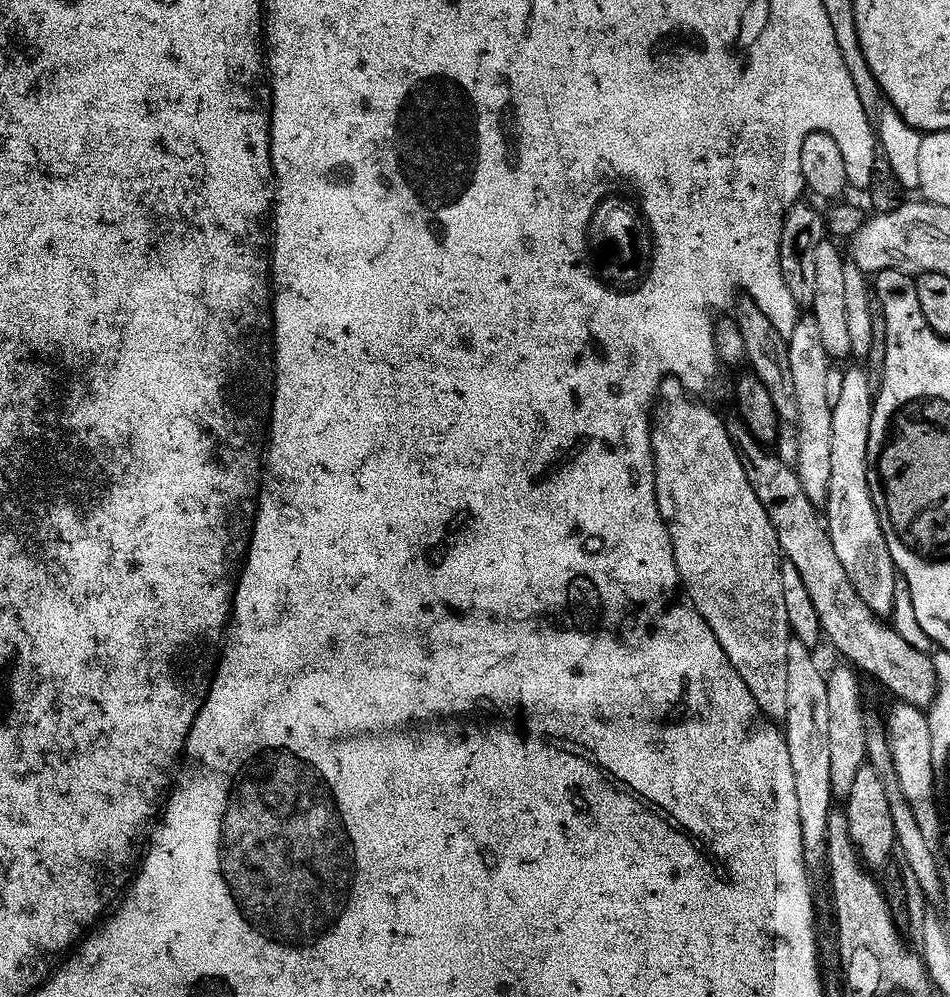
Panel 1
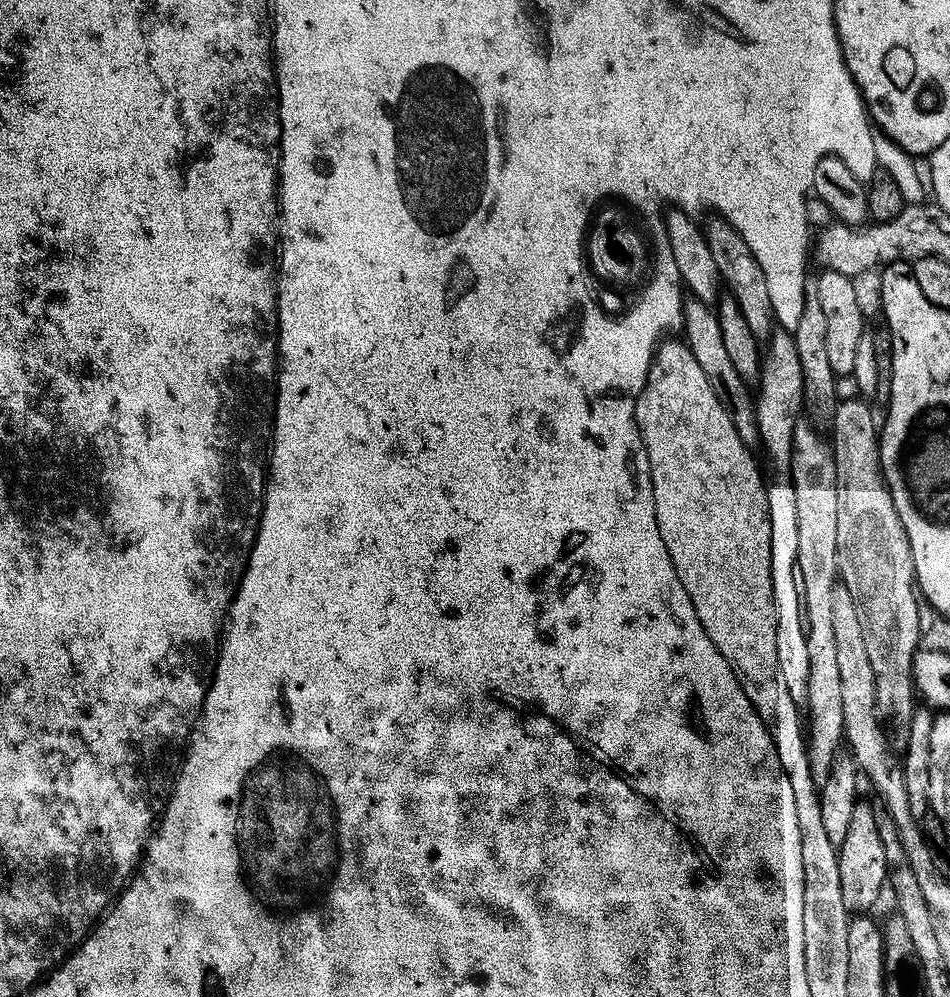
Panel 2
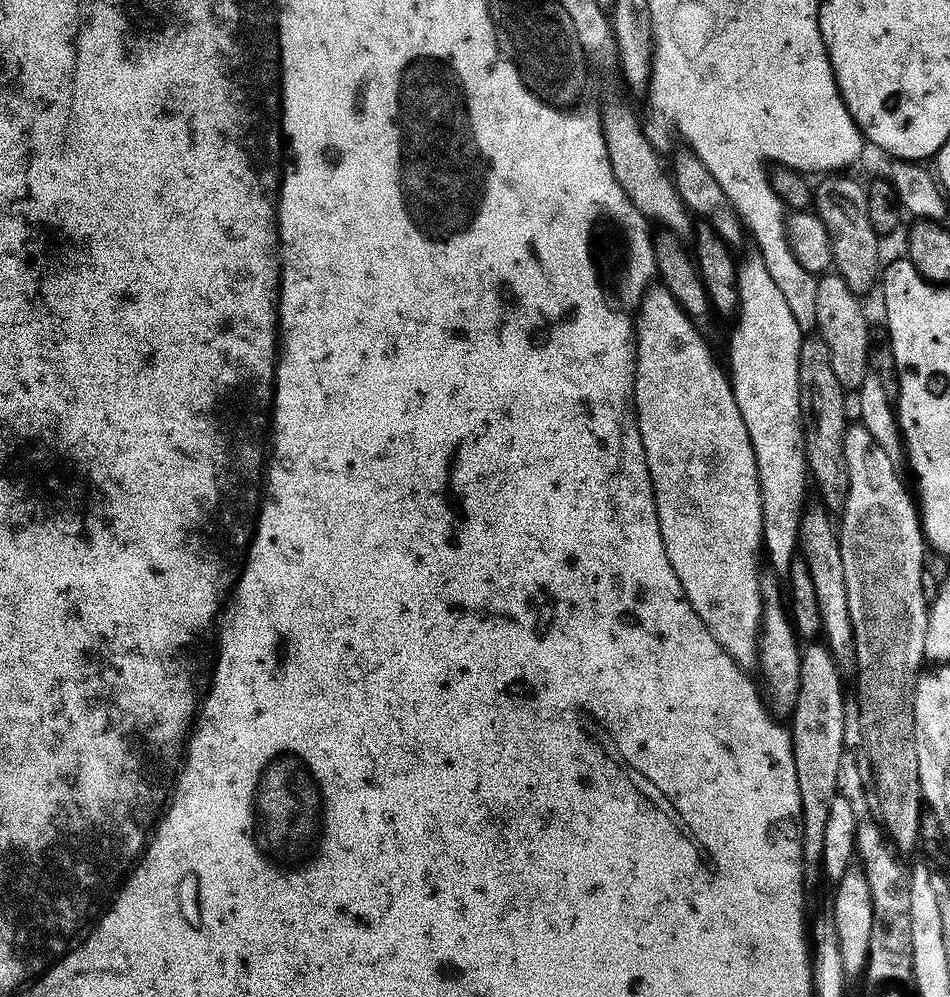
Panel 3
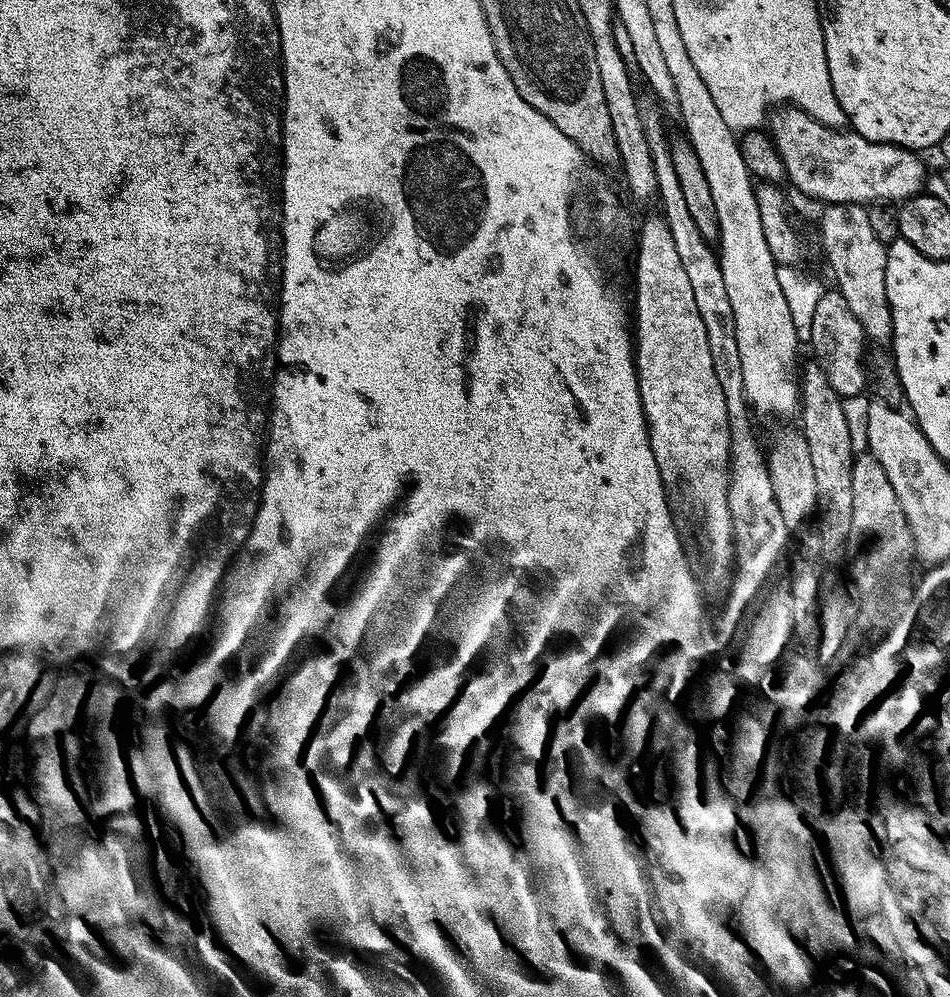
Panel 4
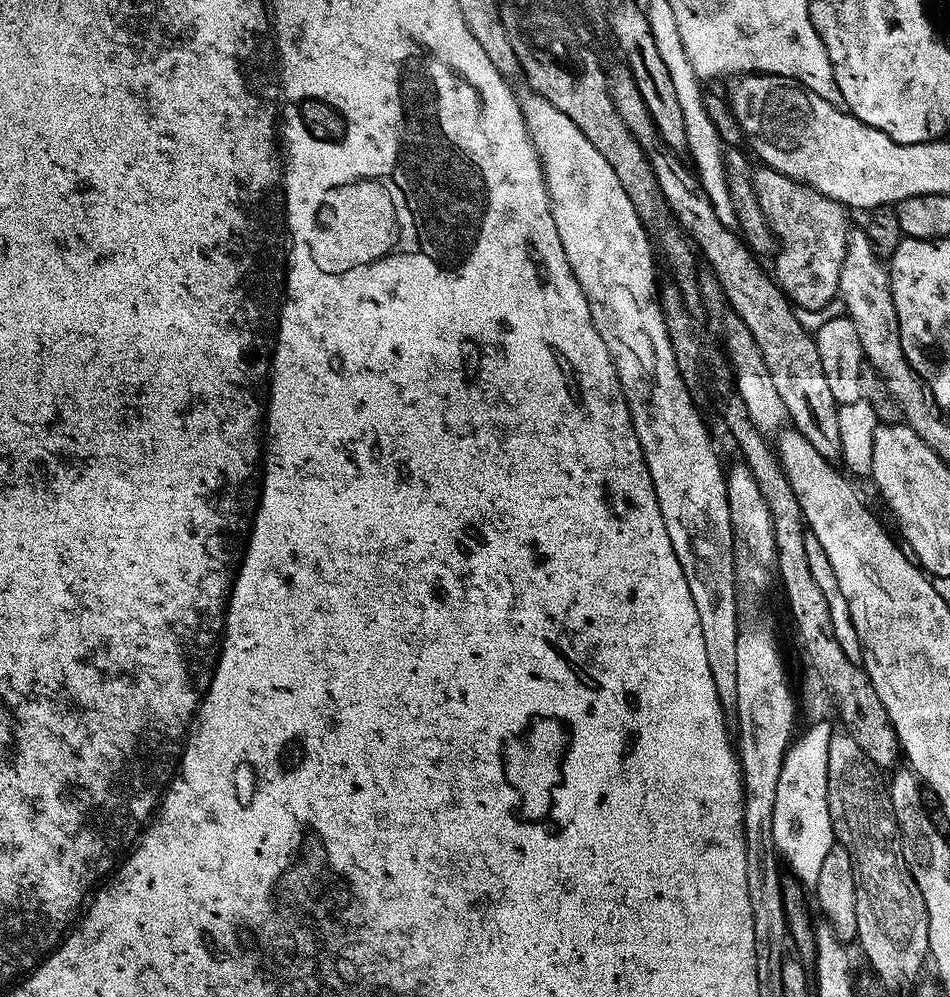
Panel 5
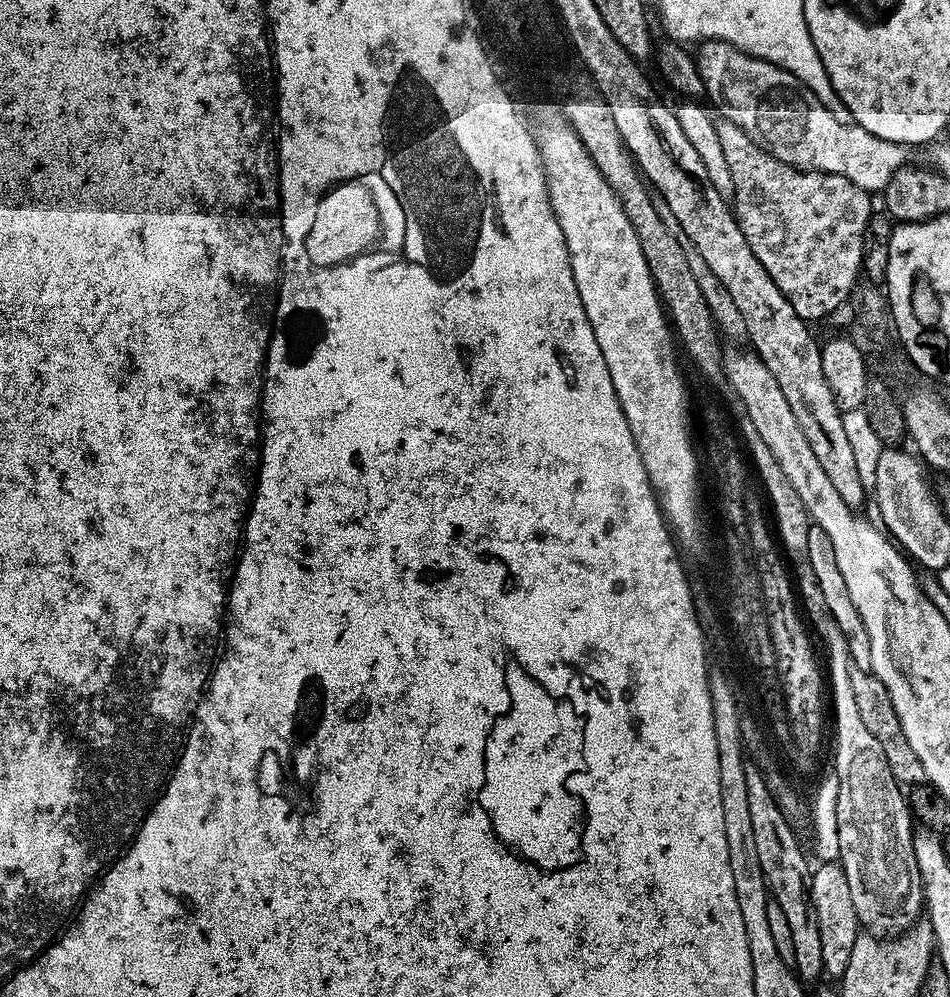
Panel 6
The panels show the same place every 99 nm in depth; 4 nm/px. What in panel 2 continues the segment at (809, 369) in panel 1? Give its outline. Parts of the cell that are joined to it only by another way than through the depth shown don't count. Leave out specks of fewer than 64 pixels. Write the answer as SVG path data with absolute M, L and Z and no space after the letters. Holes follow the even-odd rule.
M800 422L793 434L790 479L798 502L798 554L795 567L802 572L802 615L806 621L806 651L810 658L810 686L806 705L806 739L810 770L817 786L826 782L830 766L836 760L844 740L842 718L842 681L838 671L838 653L834 639L834 621L830 615L830 594L838 582L836 547L838 546L838 486L836 459L831 443L820 437L812 424Z

